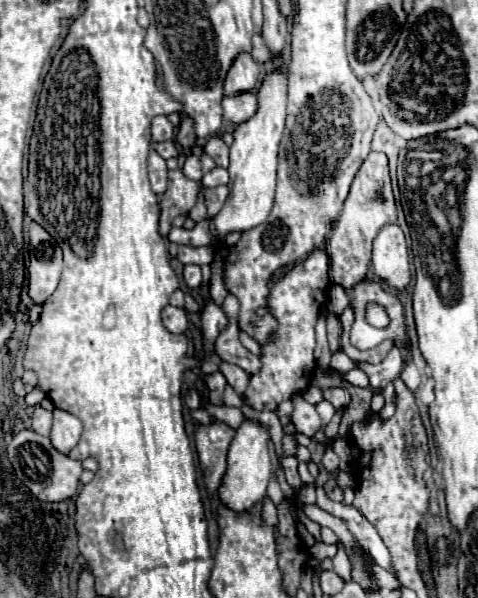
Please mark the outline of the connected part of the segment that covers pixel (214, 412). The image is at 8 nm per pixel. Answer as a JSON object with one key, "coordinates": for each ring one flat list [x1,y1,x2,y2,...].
{"coordinates":[[203,397,203,407,207,409,207,413,219,421,225,421,229,427,237,429,245,420,244,414,238,408,223,406,222,408,215,407,211,403,207,403,207,399]]}

